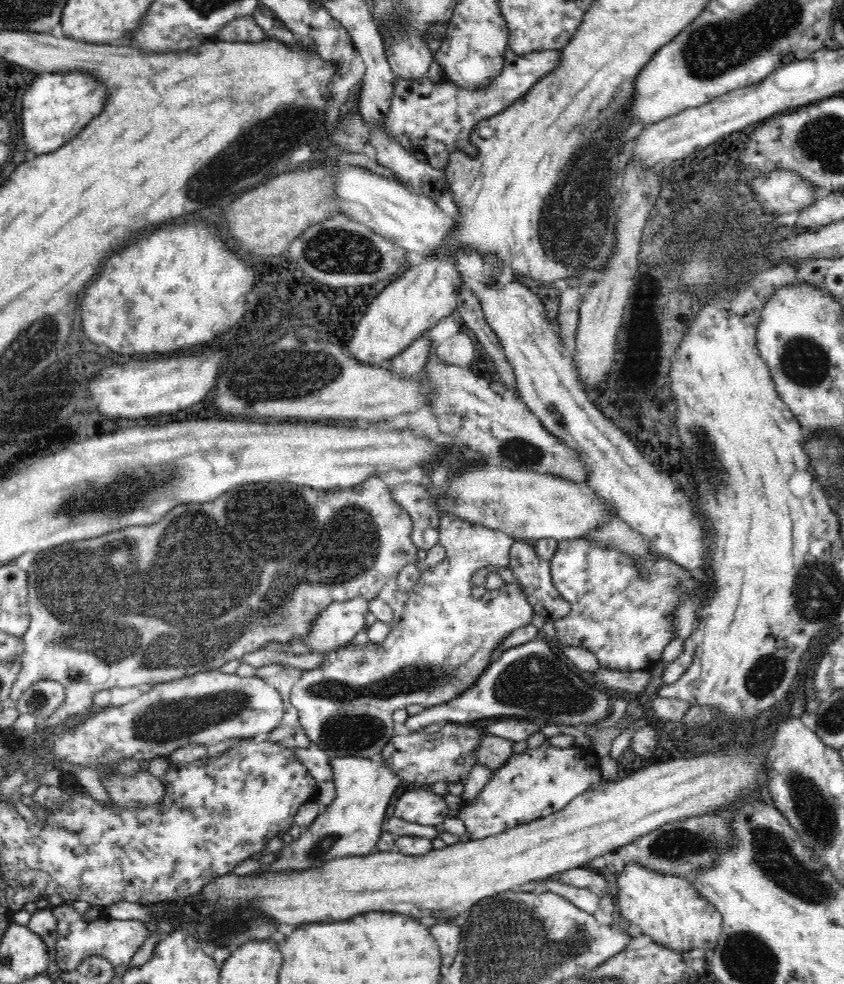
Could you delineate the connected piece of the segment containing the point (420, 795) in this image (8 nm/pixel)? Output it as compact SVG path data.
M429 786L405 791L397 800L395 815L422 826L441 827L448 814L447 802Z

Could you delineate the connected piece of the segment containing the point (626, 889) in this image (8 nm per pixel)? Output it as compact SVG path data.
M626 865L617 878L619 891L616 898L623 921L640 926L642 934L648 934L653 942L660 946L667 946L670 950L688 952L696 948L705 948L709 955L712 955L722 932L723 917L693 889L688 878L680 879L636 865Z

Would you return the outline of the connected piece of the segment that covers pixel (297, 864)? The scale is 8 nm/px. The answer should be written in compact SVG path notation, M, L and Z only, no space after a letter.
M355 756L335 757L330 760L335 782L336 798L325 808L323 814L318 815L310 826L300 831L300 838L292 841L292 844L284 845L277 854L266 859L266 864L259 872L278 873L283 871L296 871L300 873L308 871L310 868L321 868L330 860L366 856L376 852L377 842L382 835L382 825L386 818L388 804L392 800L392 795L396 788L400 786L401 778L391 772L391 768L386 766L381 759L356 758Z

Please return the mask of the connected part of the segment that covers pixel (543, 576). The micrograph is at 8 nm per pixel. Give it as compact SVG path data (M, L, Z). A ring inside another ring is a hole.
M515 540L509 550L507 566L523 588L535 614L553 618L566 616L571 604L560 596L551 577L551 562L540 559L531 542Z

